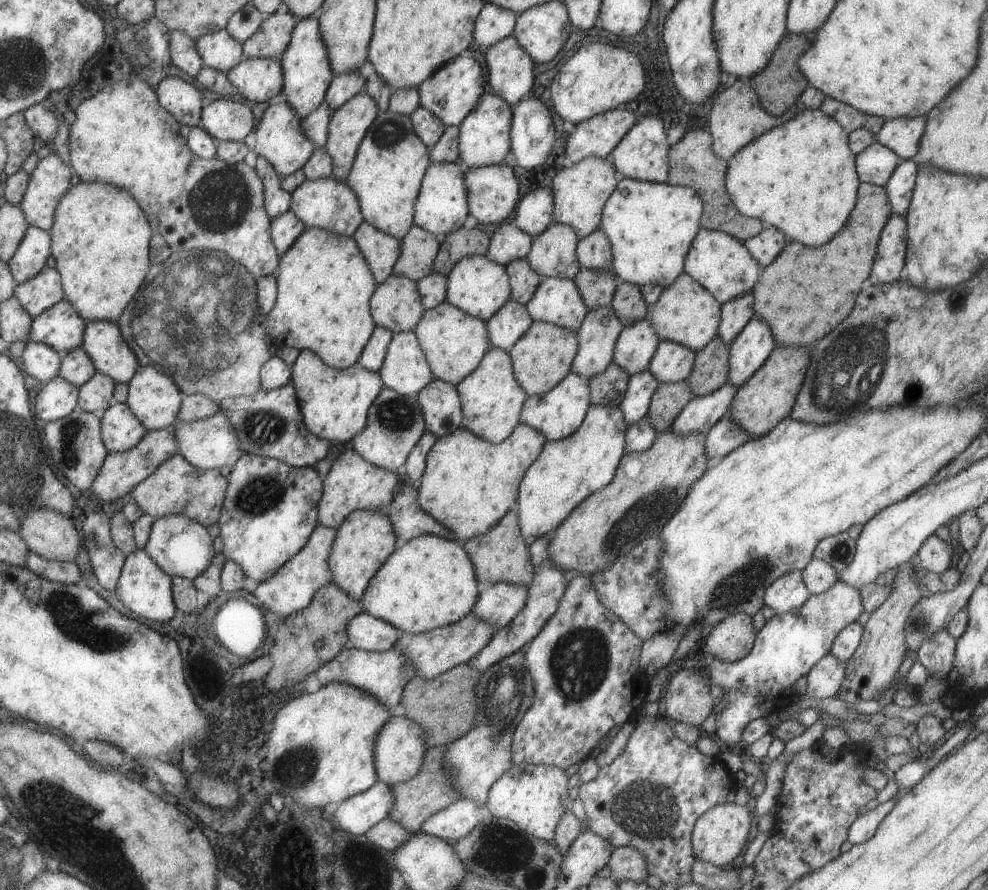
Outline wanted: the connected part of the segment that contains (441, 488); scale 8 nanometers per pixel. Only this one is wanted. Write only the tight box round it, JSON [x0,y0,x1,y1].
[413,423,546,542]

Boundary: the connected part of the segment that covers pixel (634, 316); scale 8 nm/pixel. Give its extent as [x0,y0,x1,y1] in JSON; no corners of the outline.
[611,280,649,327]

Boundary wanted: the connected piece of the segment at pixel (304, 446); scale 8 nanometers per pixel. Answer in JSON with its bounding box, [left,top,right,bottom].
[218,354,331,467]

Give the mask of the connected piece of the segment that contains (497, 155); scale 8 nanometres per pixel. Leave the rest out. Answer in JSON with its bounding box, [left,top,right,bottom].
[458,93,512,168]

